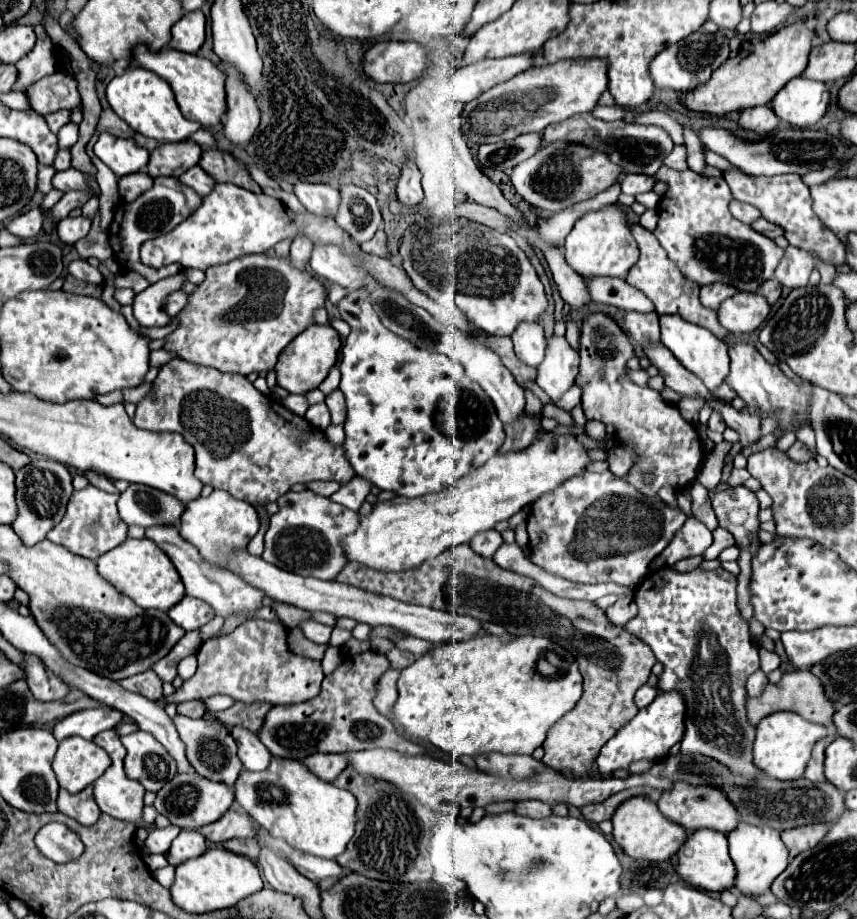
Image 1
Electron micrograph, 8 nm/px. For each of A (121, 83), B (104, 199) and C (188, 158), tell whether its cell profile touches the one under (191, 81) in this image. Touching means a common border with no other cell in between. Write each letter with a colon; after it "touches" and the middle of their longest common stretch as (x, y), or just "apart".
A: touches (172, 92)
B: apart
C: apart

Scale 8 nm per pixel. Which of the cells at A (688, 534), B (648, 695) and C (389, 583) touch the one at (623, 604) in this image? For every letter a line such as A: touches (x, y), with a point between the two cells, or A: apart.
A: apart
B: apart
C: touches (612, 621)

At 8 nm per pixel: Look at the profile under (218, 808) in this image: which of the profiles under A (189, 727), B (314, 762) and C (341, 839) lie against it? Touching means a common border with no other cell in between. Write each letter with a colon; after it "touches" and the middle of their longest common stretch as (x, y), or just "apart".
A: touches (213, 780)
B: apart
C: touches (233, 793)

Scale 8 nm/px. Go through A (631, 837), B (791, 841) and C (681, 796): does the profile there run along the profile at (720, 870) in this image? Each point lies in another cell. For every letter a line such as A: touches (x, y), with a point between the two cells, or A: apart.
A: touches (679, 846)
B: apart
C: touches (709, 828)

